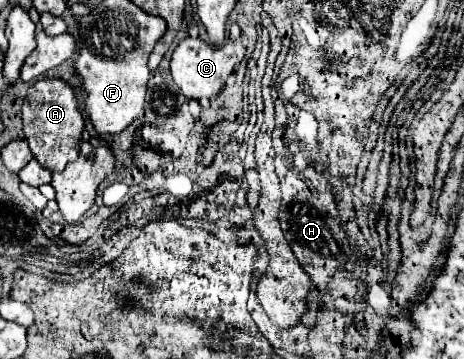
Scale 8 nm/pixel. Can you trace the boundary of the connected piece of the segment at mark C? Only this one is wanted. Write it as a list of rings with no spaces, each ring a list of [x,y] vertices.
[[[232,26],[230,28],[230,34],[224,42],[224,46],[216,48],[216,46],[210,46],[206,44],[204,40],[200,38],[184,38],[174,54],[172,54],[172,60],[170,60],[170,70],[172,70],[172,78],[176,82],[176,86],[182,90],[182,94],[188,98],[188,100],[200,100],[200,98],[216,98],[220,94],[220,90],[224,88],[228,76],[236,70],[236,66],[242,62],[244,58],[244,44],[240,40],[240,28],[238,26]]]

